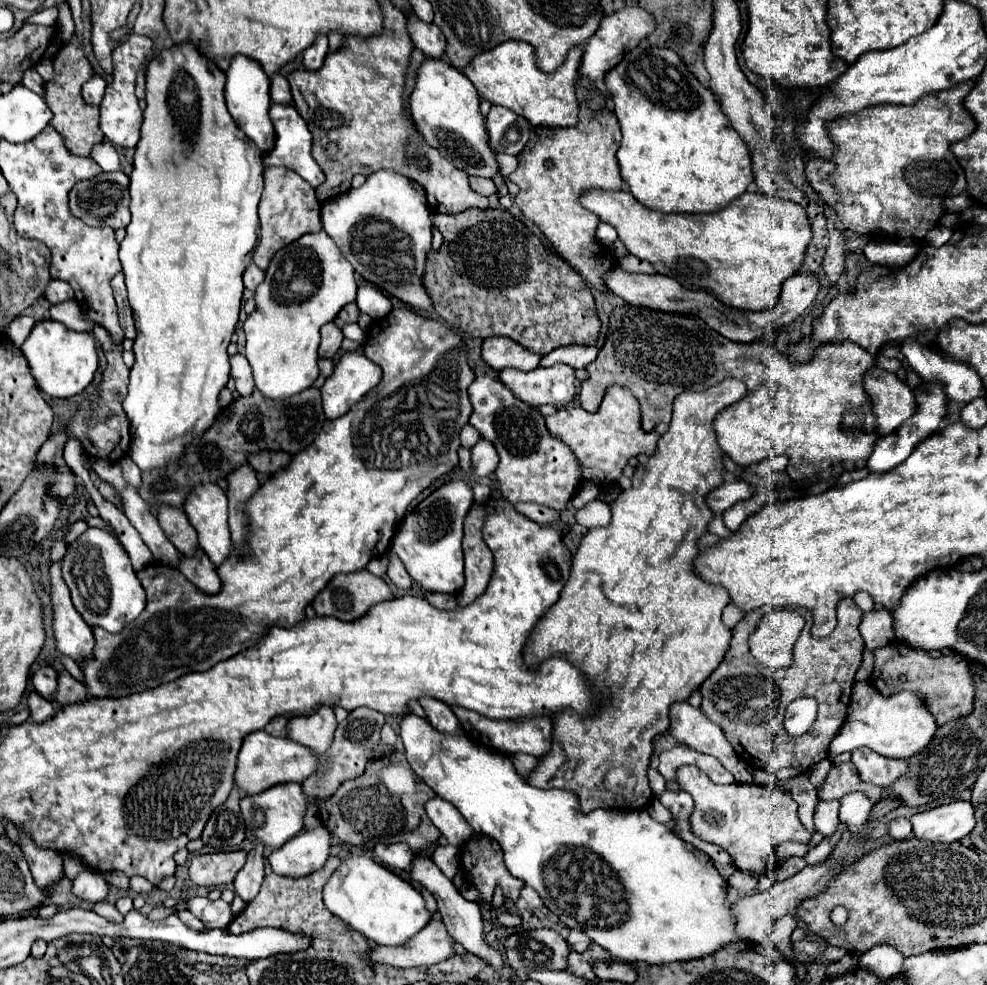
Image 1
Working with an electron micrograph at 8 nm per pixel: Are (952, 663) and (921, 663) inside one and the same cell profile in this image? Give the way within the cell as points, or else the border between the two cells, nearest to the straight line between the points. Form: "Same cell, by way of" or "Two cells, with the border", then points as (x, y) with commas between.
Same cell, by way of (936, 664)

